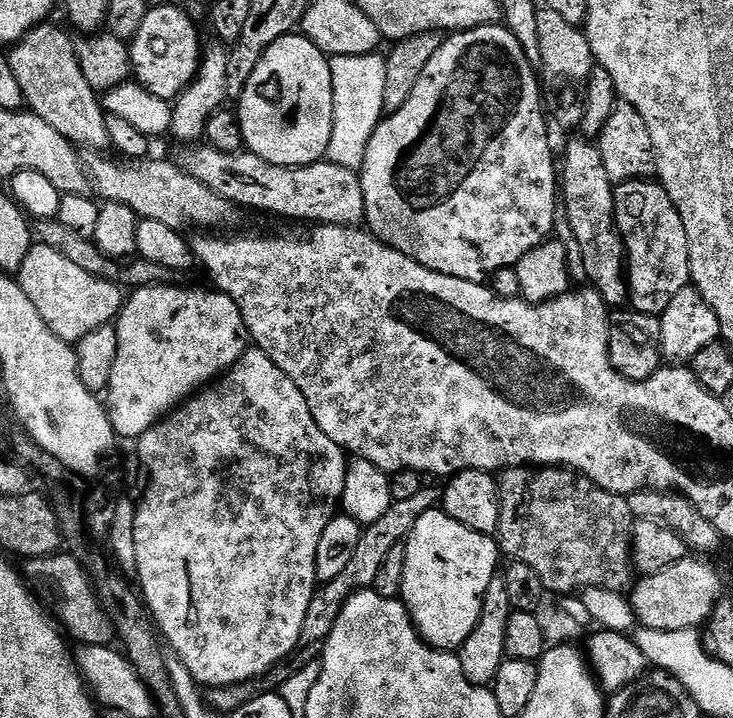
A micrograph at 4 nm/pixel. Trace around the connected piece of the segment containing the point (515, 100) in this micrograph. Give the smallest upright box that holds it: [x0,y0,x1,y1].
[358,23,558,284]

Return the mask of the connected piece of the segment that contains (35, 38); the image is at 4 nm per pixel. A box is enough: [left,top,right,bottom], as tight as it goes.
[7,22,109,150]

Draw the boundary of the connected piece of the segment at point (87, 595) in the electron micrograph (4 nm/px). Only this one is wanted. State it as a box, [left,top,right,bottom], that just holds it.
[22,555,117,645]

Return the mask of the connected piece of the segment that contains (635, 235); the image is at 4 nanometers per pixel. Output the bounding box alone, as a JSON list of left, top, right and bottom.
[615,178,692,316]

